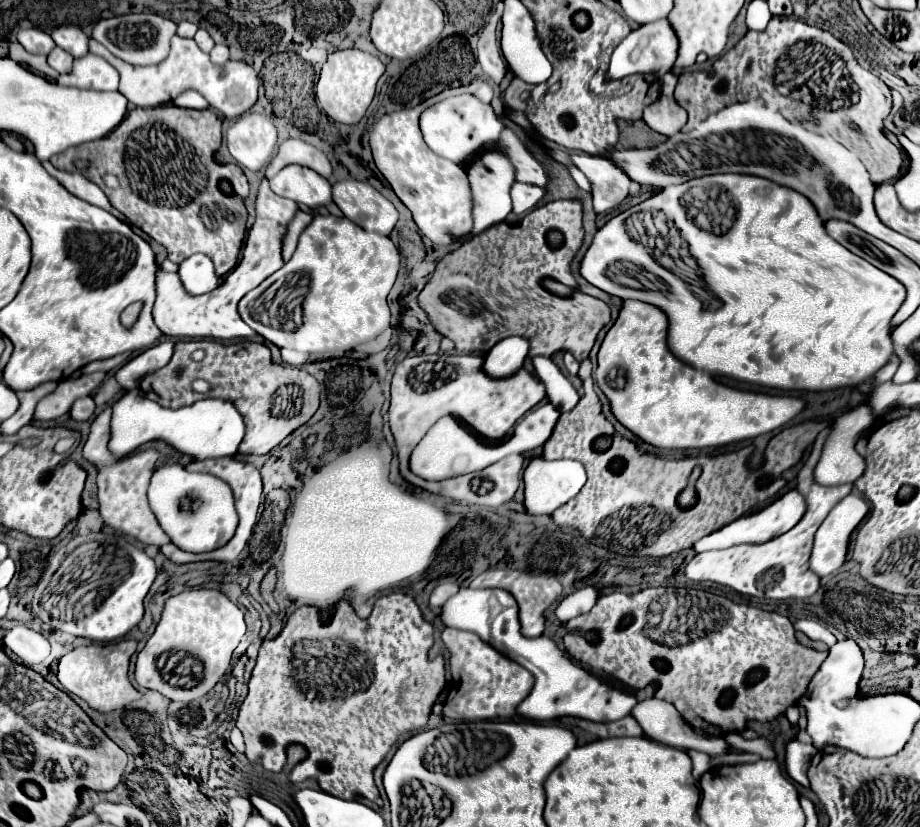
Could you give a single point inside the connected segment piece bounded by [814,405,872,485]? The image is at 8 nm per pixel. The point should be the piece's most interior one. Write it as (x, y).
(840, 463)

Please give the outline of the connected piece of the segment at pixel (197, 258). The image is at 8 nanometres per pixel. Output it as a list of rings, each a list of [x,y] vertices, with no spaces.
[[[196,253],[186,261],[182,261],[178,275],[186,291],[192,295],[204,295],[208,291],[214,291],[222,283],[222,277],[216,275],[210,259],[202,253]]]

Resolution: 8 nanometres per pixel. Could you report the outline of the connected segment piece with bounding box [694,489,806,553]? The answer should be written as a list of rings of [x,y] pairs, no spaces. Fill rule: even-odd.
[[[794,489],[794,491],[788,491],[786,495],[782,495],[780,499],[772,501],[770,505],[766,505],[764,509],[756,511],[756,513],[750,513],[750,515],[742,515],[740,519],[732,521],[730,525],[702,537],[700,541],[694,543],[694,551],[700,553],[700,551],[710,551],[710,549],[726,549],[726,547],[734,547],[734,545],[744,545],[744,543],[766,543],[778,535],[782,535],[786,529],[792,529],[794,523],[800,521],[802,513],[804,513],[804,499],[802,495]]]

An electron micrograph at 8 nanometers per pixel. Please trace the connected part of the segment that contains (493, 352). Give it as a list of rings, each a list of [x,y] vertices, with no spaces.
[[[506,337],[502,341],[498,341],[484,357],[484,373],[488,373],[488,377],[494,379],[506,379],[508,375],[516,375],[516,371],[520,371],[524,367],[524,361],[528,359],[530,353],[530,343],[524,337]]]

